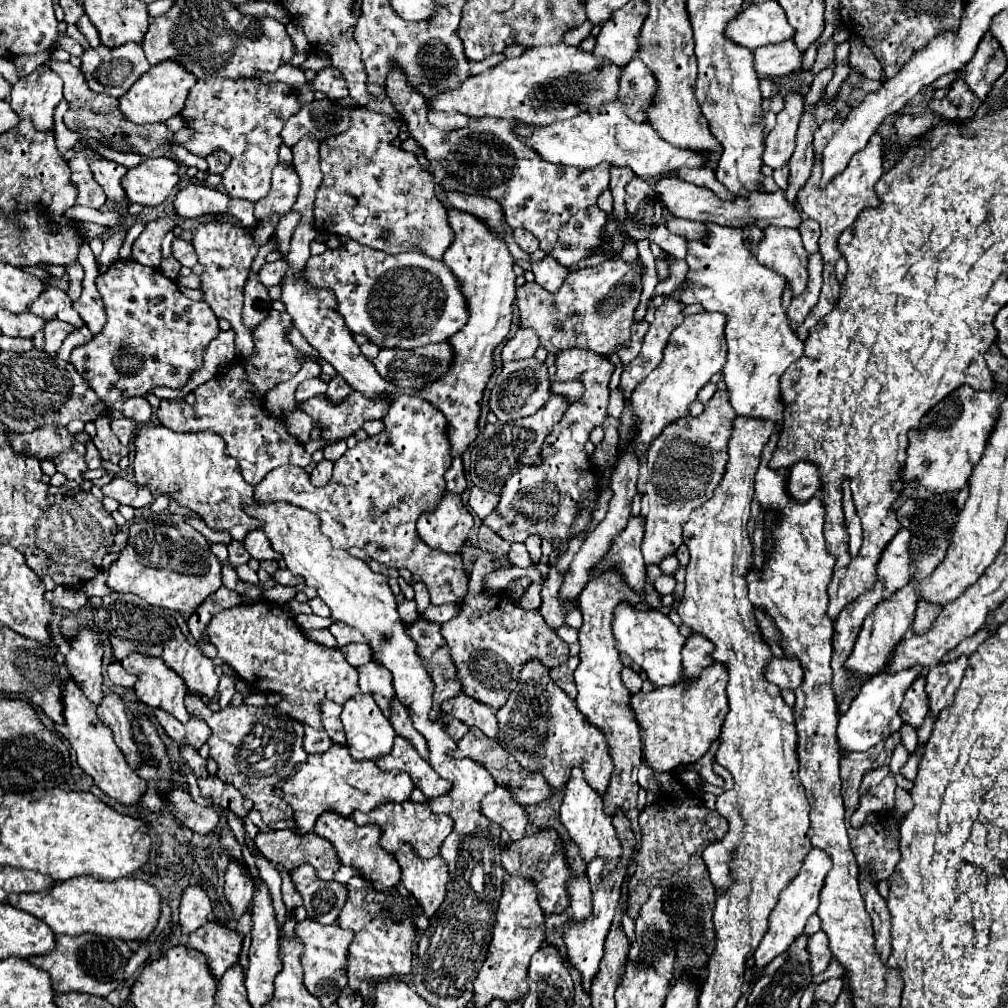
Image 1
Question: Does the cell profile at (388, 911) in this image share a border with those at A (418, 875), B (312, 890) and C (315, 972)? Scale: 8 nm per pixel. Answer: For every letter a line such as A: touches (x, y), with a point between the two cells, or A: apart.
A: touches (412, 895)
B: touches (344, 904)
C: touches (347, 950)

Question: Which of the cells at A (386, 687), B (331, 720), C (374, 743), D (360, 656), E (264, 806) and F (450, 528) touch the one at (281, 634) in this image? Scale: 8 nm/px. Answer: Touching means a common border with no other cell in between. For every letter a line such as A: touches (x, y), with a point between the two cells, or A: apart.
A: touches (357, 681)
B: touches (320, 710)
C: touches (350, 697)
D: touches (347, 659)
E: touches (290, 715)
F: apart

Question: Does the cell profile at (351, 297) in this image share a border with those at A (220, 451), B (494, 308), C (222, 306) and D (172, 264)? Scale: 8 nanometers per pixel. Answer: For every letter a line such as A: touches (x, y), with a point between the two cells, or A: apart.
A: apart
B: touches (462, 295)
C: apart
D: apart

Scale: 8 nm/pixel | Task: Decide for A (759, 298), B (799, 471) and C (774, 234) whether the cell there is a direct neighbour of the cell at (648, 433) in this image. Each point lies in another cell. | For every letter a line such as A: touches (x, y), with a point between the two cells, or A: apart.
A: touches (723, 332)
B: apart
C: apart

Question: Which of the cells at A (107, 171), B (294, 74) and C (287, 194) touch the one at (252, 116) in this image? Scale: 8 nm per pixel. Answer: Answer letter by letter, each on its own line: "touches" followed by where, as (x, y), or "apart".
A: apart
B: touches (277, 81)
C: touches (270, 184)

